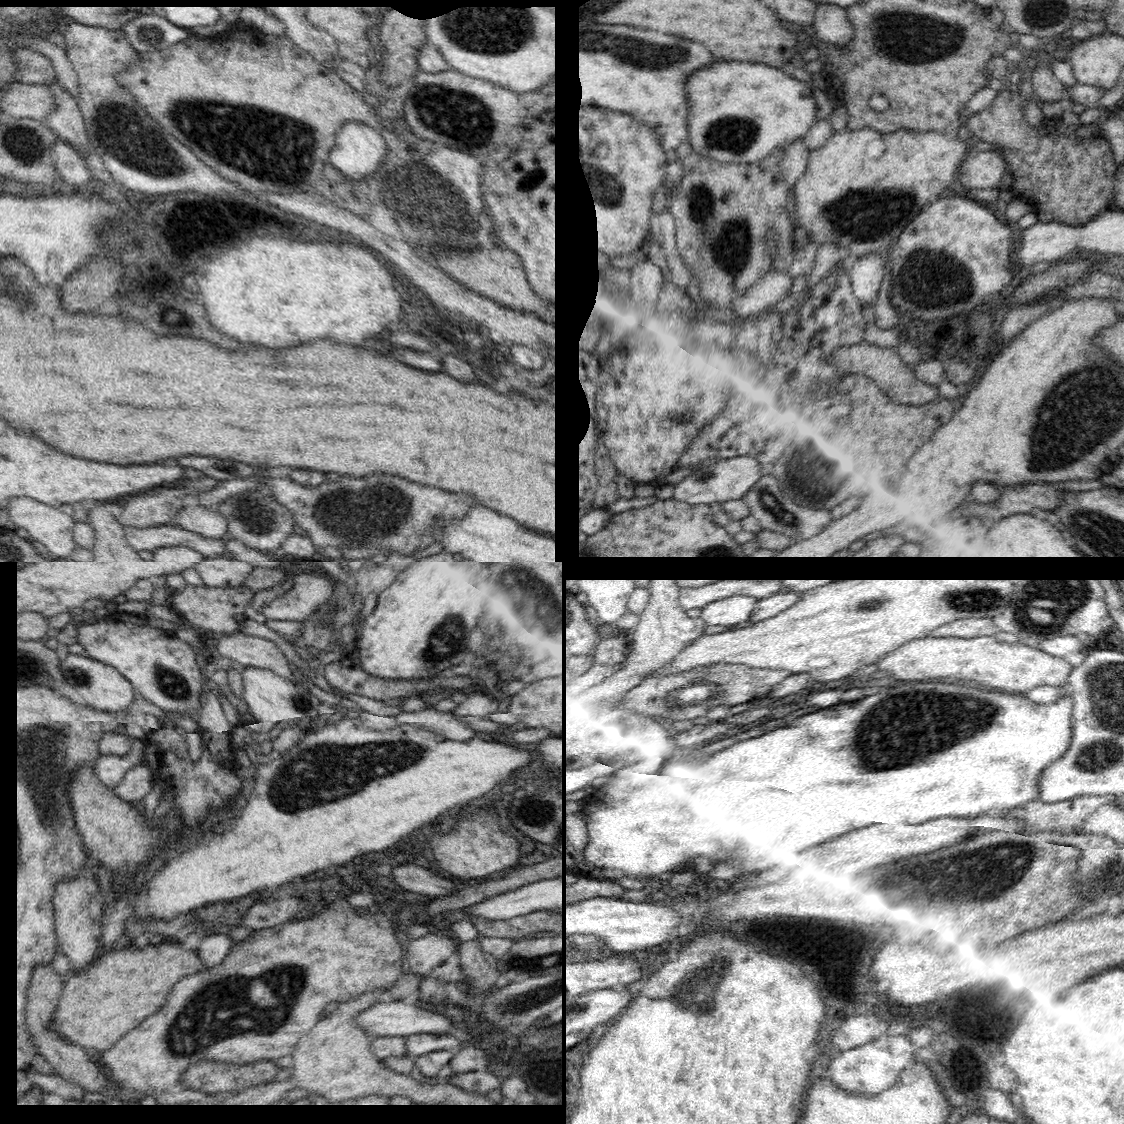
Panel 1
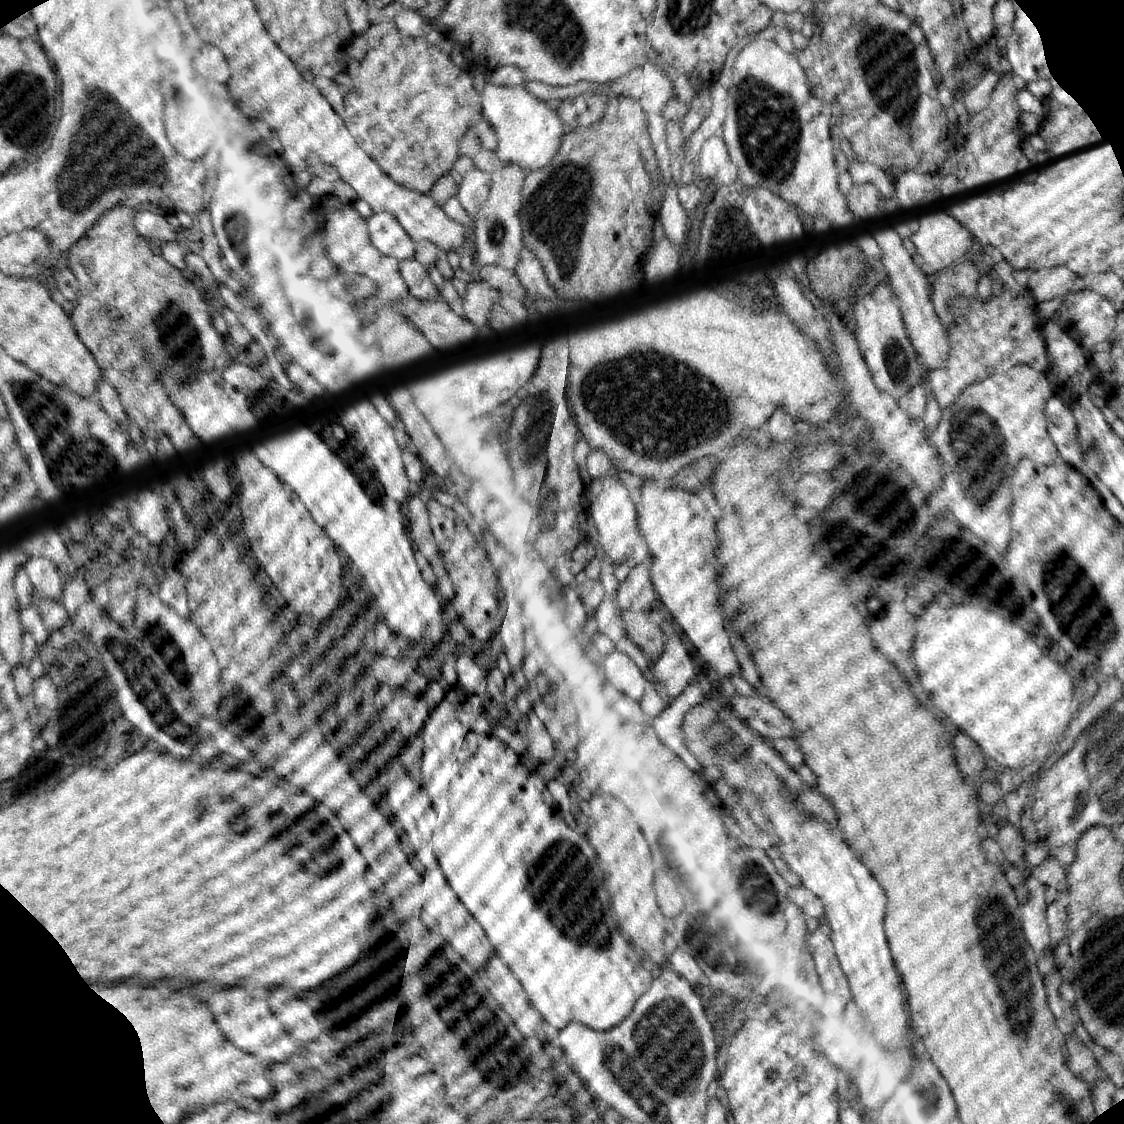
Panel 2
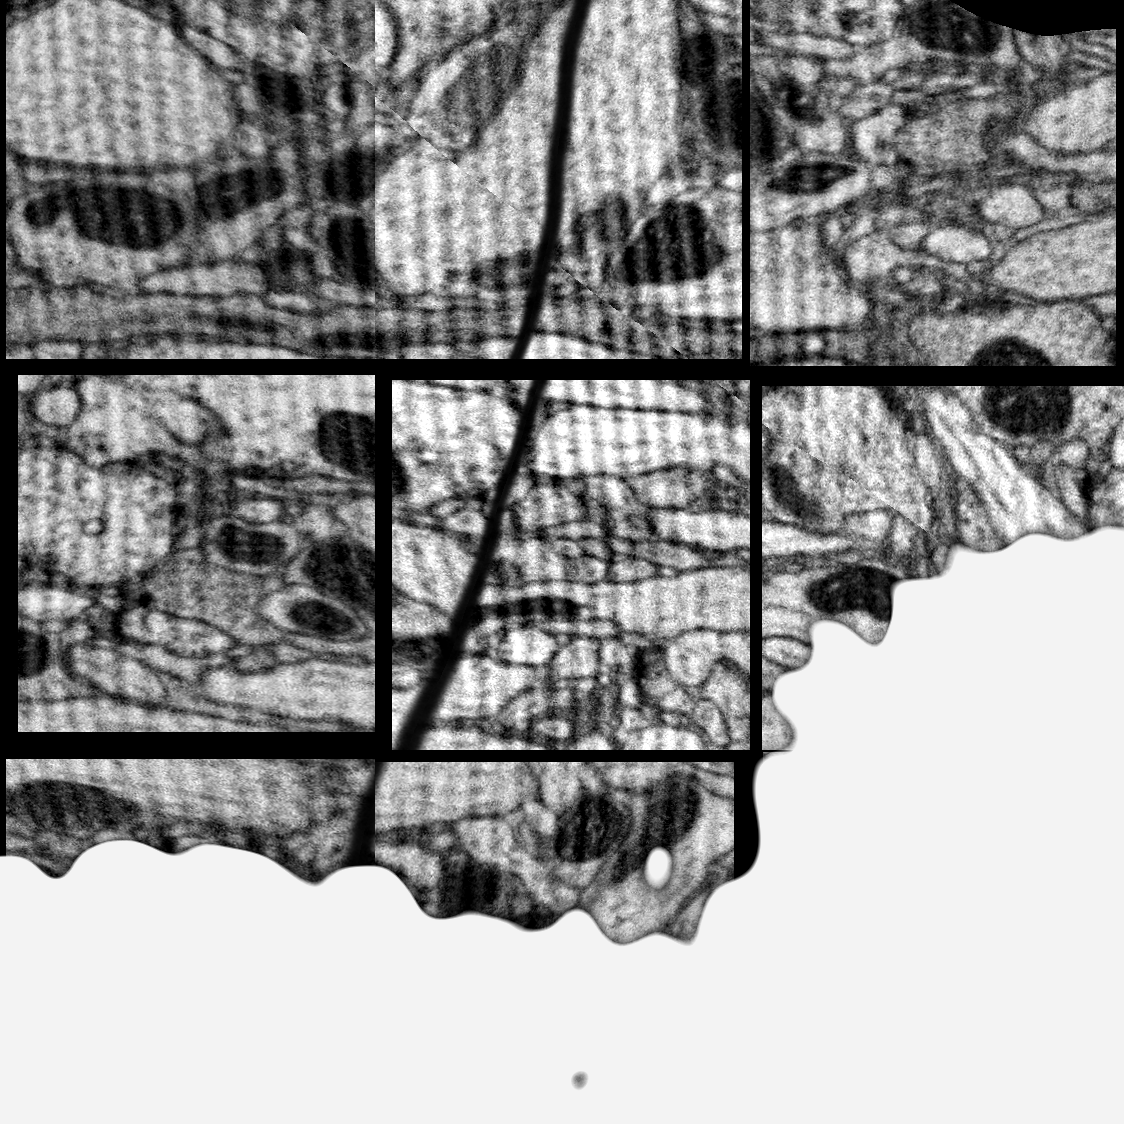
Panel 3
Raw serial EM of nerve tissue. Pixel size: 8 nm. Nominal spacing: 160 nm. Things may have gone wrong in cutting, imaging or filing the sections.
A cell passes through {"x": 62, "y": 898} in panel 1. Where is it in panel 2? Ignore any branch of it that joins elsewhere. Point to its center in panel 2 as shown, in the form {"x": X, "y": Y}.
{"x": 16, "y": 256}

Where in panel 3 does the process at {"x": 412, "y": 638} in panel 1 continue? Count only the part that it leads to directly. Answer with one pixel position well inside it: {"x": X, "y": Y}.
{"x": 783, "y": 737}

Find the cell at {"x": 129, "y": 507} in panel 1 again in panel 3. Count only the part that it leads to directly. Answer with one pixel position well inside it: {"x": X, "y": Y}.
{"x": 581, "y": 657}

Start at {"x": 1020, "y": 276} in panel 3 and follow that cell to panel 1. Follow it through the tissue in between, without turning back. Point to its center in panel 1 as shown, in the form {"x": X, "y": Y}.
{"x": 98, "y": 1008}

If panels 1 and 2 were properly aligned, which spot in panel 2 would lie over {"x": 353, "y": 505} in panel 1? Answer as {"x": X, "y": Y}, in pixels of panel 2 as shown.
{"x": 791, "y": 793}

